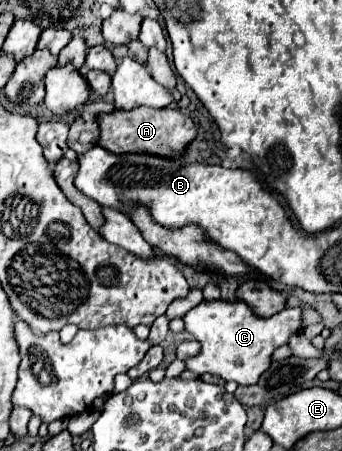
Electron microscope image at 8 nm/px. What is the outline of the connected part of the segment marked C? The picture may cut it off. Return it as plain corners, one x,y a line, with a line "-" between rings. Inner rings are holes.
202,301
184,315
186,331
200,343
200,353
186,359
186,367
198,375
212,373
238,385
254,385
270,367
272,353
286,345
288,339
300,331
302,309
288,307
272,317
258,317
244,301
-
218,307
224,307
218,311

